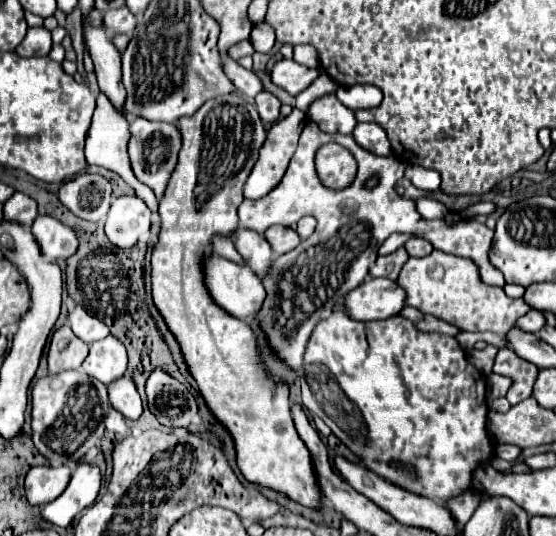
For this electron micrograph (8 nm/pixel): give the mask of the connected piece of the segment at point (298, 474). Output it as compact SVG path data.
M239 93L219 95L209 99L195 115L177 121L181 131L181 151L175 171L167 183L167 189L159 201L161 233L153 245L151 255L151 295L157 311L165 319L169 331L175 335L183 359L189 367L191 377L197 381L199 393L205 399L207 409L213 417L231 433L237 453L237 467L241 475L255 485L267 487L275 493L283 493L291 501L297 501L309 509L321 509L321 491L315 479L315 469L307 445L299 439L291 413L289 413L289 385L285 381L275 381L271 371L261 359L259 343L255 333L241 321L223 311L207 291L203 263L211 255L211 239L223 235L233 239L239 229L237 207L241 205L243 185L259 157L259 147L263 145L267 131L257 115L257 109L249 105Z

